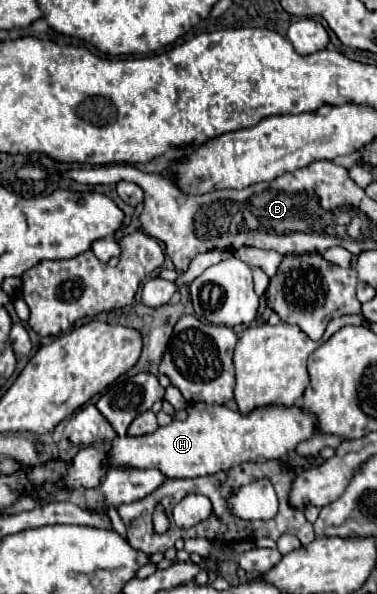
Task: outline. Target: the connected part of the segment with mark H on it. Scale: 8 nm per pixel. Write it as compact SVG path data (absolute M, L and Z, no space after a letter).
M193 404L187 408L187 418L183 422L173 420L169 426L157 428L153 434L145 436L117 436L111 442L109 450L109 466L129 464L135 468L157 468L167 478L197 478L221 472L225 468L233 468L243 462L265 462L265 460L281 460L295 452L297 444L309 440L317 430L317 418L297 406L269 404L251 410L249 414L241 414L239 410L229 410L227 406L209 406L209 404Z

